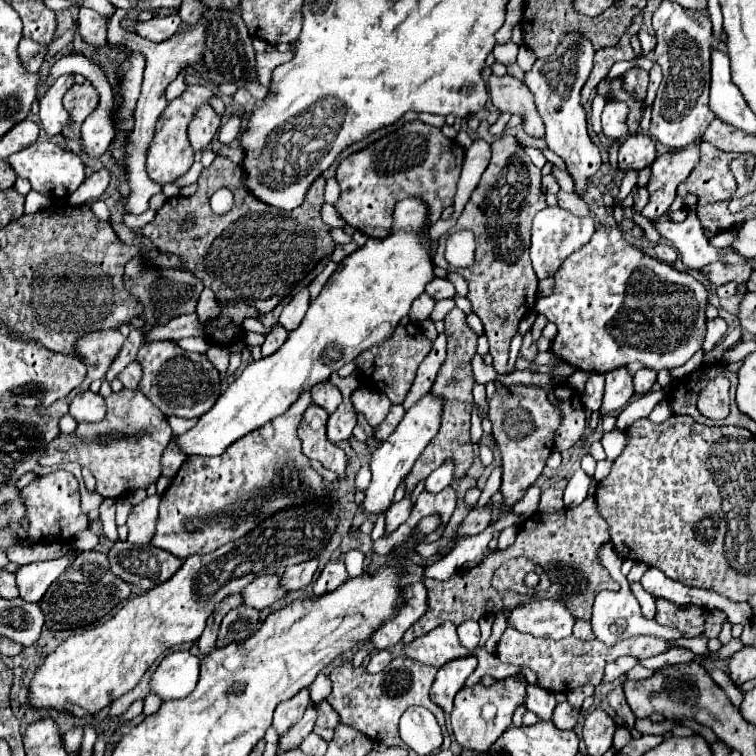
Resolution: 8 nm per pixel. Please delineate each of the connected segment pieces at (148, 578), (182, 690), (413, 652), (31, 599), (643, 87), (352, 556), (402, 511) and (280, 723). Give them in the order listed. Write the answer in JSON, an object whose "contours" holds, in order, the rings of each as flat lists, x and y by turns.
{"contours":[[[117,541,109,551,109,563,117,577,149,591,165,583,183,565,183,559,153,545,129,545]],[[189,651,167,655,151,679,151,691,167,699,179,699,191,693,199,681,201,659]],[[453,623,439,625,425,637,419,637,411,645,405,645,405,653,407,653,407,657,411,657,423,665,437,667,437,669,453,659,471,655,471,651,461,645]],[[61,557,55,561,29,563,17,571,17,585,21,591,21,599,27,603,39,603,49,585,69,567,69,559]],[[629,69,623,75,623,89,631,93,637,101,643,101,647,95,647,83,649,83,649,73,643,69]],[[351,550,345,556,345,565,351,578,358,577,363,572,365,555,359,550]],[[403,497,399,503,393,503,391,509,385,513,385,535,389,535,391,531,397,529,397,525,401,525,409,513,411,513,411,499]],[[309,687,301,689,301,693,291,697,289,701,283,701,281,705,277,705,275,717,273,717,273,727,277,729,277,733,281,735,285,733,285,729,293,727,303,717,307,705,309,705]]]}

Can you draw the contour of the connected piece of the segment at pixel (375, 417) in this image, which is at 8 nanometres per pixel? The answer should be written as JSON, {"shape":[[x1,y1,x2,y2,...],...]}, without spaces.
{"shape":[[359,387,353,395,351,395,353,407,365,415,367,423,373,427,373,431,383,423,383,419,387,417,387,411,391,407,391,401,377,389,369,389,369,387]]}

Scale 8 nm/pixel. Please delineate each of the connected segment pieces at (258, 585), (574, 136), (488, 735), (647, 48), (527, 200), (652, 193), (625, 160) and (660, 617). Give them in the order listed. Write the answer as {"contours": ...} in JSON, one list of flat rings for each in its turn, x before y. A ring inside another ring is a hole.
{"contours":[[[261,575,261,577,257,577,251,585,247,585,243,589,243,593,245,593,245,605,255,607,259,611,271,607,273,603,281,601,287,595,287,591,281,585,281,579,277,575]],[[571,33,571,35,563,37,561,45,557,47,557,51,553,55,537,59,531,67,531,71,527,71,525,79,523,79,523,83,535,95,537,109,545,121,547,147,565,161,567,171,575,181,575,195,579,195,579,197,585,195,589,179,601,167,601,153,599,153,597,145,589,139,587,123,585,123,585,109,579,103,581,87,585,85,585,81,591,73,591,67,593,67,593,55,595,55,595,51,593,51,591,43,587,39,583,39,583,35]],[[519,673,507,679,499,679,491,687,485,687,483,683,477,683,473,687,463,687,455,695,453,711,449,717,457,743,463,749,485,753,485,749,489,749,489,745,493,745,493,741,497,741,507,731,507,727,513,721,515,709,525,705,525,695,527,695,525,677,521,677]],[[639,31,639,41,641,41,641,51,643,51,641,55,649,55,657,45,657,39,645,31]],[[511,135,497,137,495,143,491,145,491,149,493,149,491,163,485,169,485,173,483,173,477,189,473,191,471,199,467,201,463,213,459,215,457,223,447,233,443,233,439,237,439,249,437,249,437,255,435,255,435,265,443,267,447,271,457,271,459,275,465,277,467,287,469,287,467,299,471,301,471,309,483,321,485,335,487,335,489,345,491,345,489,353,493,355,493,369,499,375,507,375,509,373,507,361,509,361,509,343,511,343,511,337,517,333,519,321,533,307,533,303,537,299,537,277,535,277,533,267,531,267,531,261,529,261,529,229,531,229,531,221,533,221,535,213,541,211,541,209,545,209,547,203,545,203,545,193,541,191,541,169,531,163,531,159,523,151,523,147,515,141,515,137,511,137],[459,229,471,229,475,233,475,239,477,239,475,263,469,269,451,267,445,261,445,239,451,233,459,231]],[[687,145,677,153,665,153,651,165,651,181,647,185,649,203,641,209,641,215,649,221,657,221,675,199,677,185,689,177,699,161,699,147]],[[629,135,619,147,619,169,645,169,655,161,655,143,647,135]],[[657,599,657,623,665,627,675,627,685,637,697,637,703,633,703,625,709,611,697,605,679,607,667,599]]]}

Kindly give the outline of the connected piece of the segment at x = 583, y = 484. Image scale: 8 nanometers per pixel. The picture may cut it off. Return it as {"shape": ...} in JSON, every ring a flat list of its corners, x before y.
{"shape":[[577,469,569,477,569,485,565,489,565,507,581,505,585,501,585,497,587,497,589,485,591,485,591,477,587,477,583,469]]}

